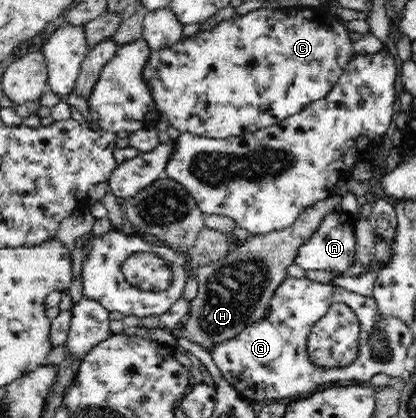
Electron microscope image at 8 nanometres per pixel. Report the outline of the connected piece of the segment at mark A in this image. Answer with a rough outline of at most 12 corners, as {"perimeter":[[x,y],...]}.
{"perimeter":[[322,218],[294,264],[345,276],[355,263],[354,226]]}

